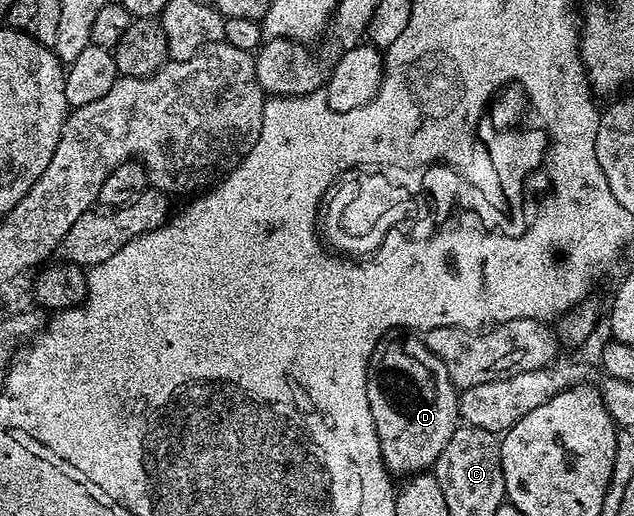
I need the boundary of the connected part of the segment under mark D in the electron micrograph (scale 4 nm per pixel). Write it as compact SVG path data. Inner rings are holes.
M387 332L377 341L375 348L371 352L369 371L367 372L367 404L371 404L371 420L375 420L379 456L385 461L385 468L390 475L396 476L396 474L401 474L400 476L412 476L428 471L435 466L436 458L443 452L443 448L447 445L447 440L451 439L452 434L459 427L459 415L457 413L458 397L459 391L454 386L451 376L447 376L447 368L443 368L443 360L439 360L439 356L435 356L435 352L431 352L424 340L418 337L416 333Z

